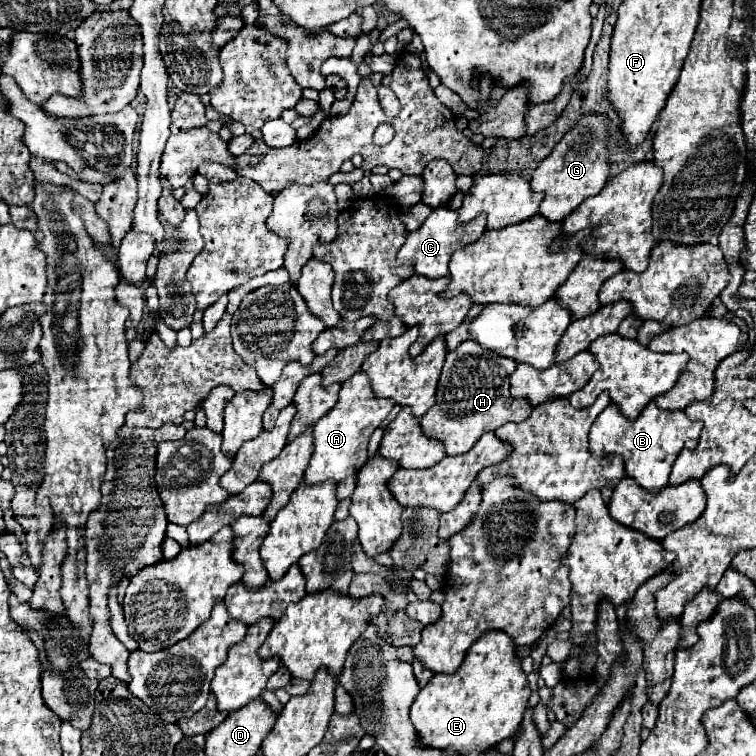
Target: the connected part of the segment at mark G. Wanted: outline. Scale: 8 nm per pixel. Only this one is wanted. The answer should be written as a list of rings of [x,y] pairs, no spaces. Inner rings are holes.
[[[585,115],[579,119],[579,125],[571,129],[553,153],[539,163],[539,167],[531,175],[531,189],[545,193],[541,201],[539,215],[547,217],[547,221],[563,221],[571,211],[575,211],[587,197],[597,195],[609,177],[609,153],[607,153],[607,125],[601,115]]]

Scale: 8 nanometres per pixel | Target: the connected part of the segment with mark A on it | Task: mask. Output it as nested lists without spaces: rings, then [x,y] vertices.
[[[363,371],[355,373],[341,385],[339,401],[331,415],[325,415],[313,427],[313,455],[309,467],[305,469],[303,481],[307,485],[317,485],[323,481],[343,481],[357,475],[357,471],[367,463],[367,443],[371,433],[381,425],[381,421],[393,409],[391,399],[377,399],[371,391],[369,379]]]

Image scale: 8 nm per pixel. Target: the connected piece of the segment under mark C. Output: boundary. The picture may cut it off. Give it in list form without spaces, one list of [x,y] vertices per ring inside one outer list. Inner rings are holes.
[[[449,207],[433,209],[433,213],[425,219],[425,223],[417,231],[411,231],[407,235],[405,245],[397,253],[395,267],[413,265],[417,275],[423,275],[423,277],[429,277],[429,279],[447,277],[449,275],[449,259],[451,259],[453,251],[475,243],[485,233],[485,215],[479,215],[477,219],[473,219],[473,221],[469,221],[465,225],[457,223],[457,217],[459,217],[457,211],[453,211]]]

